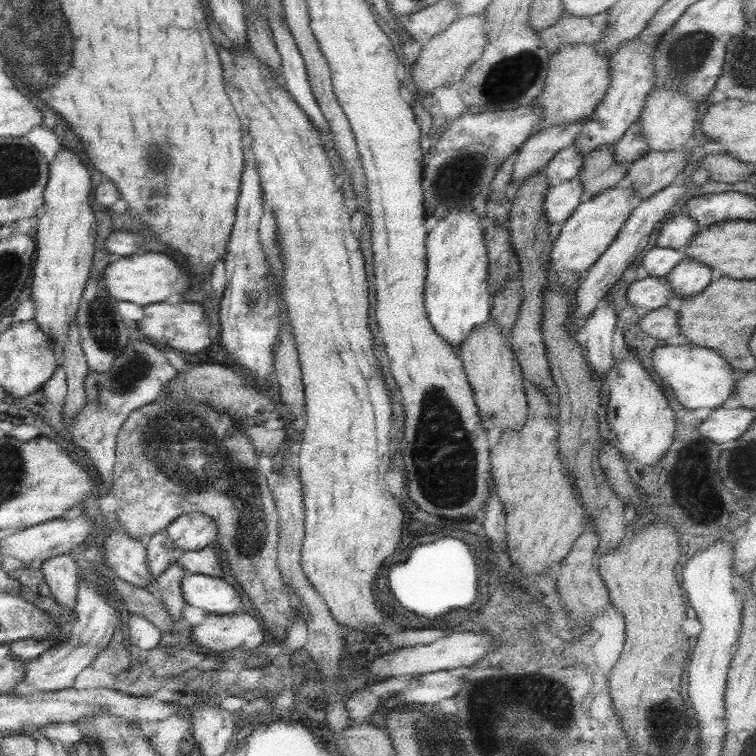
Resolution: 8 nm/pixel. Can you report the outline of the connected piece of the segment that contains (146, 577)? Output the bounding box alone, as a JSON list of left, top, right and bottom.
[103,528,151,589]

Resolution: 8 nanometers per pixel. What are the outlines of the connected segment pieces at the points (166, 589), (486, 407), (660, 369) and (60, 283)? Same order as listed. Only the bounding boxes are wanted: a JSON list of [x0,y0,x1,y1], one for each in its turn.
[[154,560,185,622],[457,276,527,448],[649,343,738,410],[29,143,96,344]]

